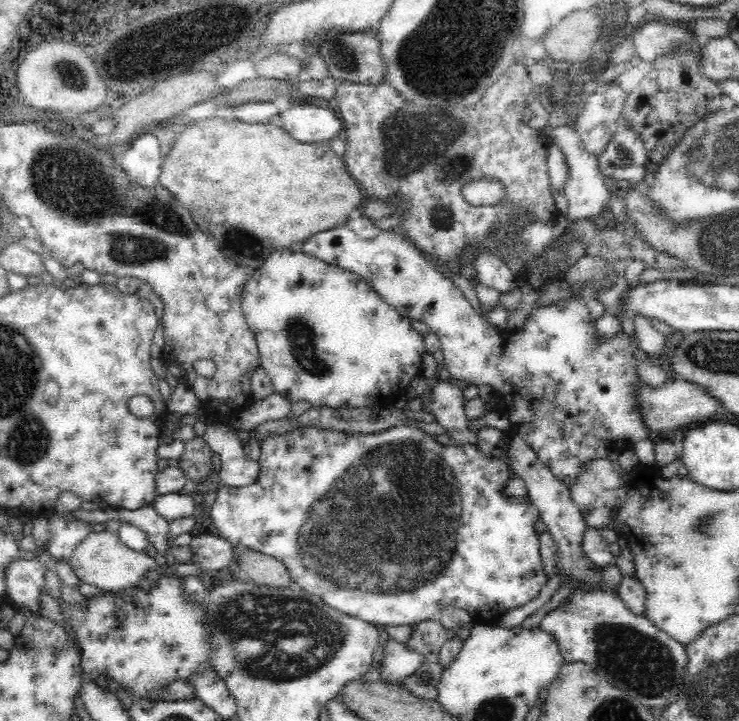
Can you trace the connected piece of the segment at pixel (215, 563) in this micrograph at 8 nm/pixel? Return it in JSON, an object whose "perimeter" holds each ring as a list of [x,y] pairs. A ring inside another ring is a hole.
{"perimeter":[[[202,534],[196,536],[189,546],[193,549],[193,560],[190,560],[189,562],[200,566],[200,568],[205,568],[208,572],[222,570],[224,567],[231,568],[234,564],[234,562],[232,562],[232,560],[234,560],[233,546],[222,537]]]}

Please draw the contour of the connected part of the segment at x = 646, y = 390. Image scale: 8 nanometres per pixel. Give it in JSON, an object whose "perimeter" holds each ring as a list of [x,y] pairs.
{"perimeter":[[[684,379],[667,380],[658,390],[650,390],[650,386],[640,384],[638,386],[638,404],[640,404],[640,421],[648,430],[670,430],[697,422],[698,420],[708,420],[718,414],[721,410],[720,403],[712,399],[710,393],[704,392],[700,385],[692,384]]]}

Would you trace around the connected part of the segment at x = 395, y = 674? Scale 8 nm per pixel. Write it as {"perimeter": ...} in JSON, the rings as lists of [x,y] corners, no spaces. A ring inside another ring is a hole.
{"perimeter":[[[385,637],[383,642],[384,658],[378,670],[381,678],[387,683],[403,686],[404,680],[423,664],[423,655],[392,638]]]}

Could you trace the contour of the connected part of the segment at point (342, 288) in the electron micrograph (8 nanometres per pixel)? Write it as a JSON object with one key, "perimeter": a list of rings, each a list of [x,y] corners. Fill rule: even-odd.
{"perimeter":[[[280,248],[275,250],[264,261],[264,264],[253,272],[252,278],[240,294],[240,301],[242,301],[244,320],[248,323],[250,331],[254,333],[258,345],[261,367],[271,378],[275,392],[280,393],[280,396],[292,403],[296,400],[308,400],[314,407],[327,406],[333,409],[338,407],[360,408],[372,405],[394,406],[401,396],[406,396],[408,385],[411,384],[412,380],[416,376],[422,376],[422,356],[427,353],[424,347],[425,335],[414,330],[411,319],[403,317],[397,310],[388,306],[380,298],[380,295],[370,287],[370,284],[355,272],[344,270],[310,254],[304,254],[303,251],[296,252],[289,248]]]}

